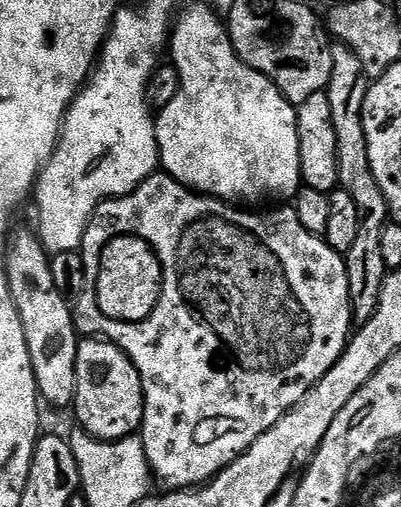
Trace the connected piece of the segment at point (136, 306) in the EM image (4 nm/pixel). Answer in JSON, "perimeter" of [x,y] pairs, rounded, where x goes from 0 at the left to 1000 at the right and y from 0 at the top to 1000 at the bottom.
{"perimeter":[[[282,464],[262,475],[252,475],[247,495],[229,499],[237,507],[237,548],[229,556],[227,582],[237,598],[247,594],[247,617],[267,629],[297,629],[297,641],[317,641],[317,633],[364,633],[382,617],[382,602],[392,602],[397,584],[394,556],[382,554],[382,499],[369,487],[352,487],[352,475],[337,471],[297,471],[287,475]]]}

